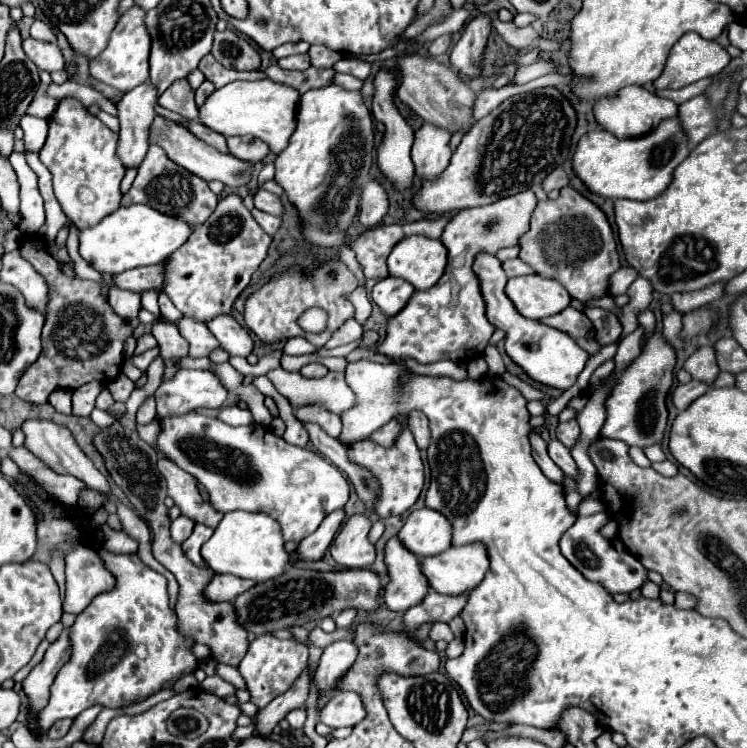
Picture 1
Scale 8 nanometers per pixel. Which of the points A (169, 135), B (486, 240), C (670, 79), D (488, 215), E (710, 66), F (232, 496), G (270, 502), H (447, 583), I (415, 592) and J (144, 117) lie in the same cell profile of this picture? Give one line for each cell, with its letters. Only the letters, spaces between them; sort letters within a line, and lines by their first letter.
A
B D
C E
F G
H
I
J

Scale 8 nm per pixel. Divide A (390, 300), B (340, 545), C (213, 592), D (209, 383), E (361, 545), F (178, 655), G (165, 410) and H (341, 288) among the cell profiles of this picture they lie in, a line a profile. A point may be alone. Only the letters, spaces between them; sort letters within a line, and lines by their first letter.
A
B E
C
D G
F
H

